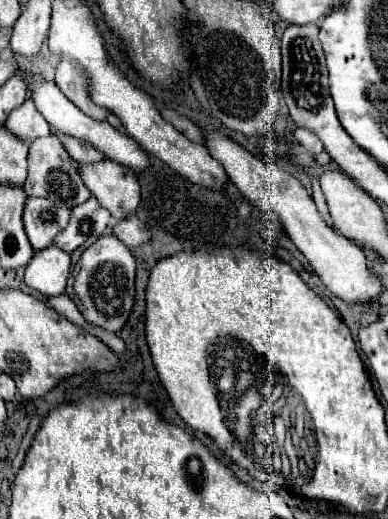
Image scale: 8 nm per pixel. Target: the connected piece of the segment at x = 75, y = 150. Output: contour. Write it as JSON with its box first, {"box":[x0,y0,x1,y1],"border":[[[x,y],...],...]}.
{"box":[51,130,105,164],"border":[[[51,130],[51,132],[53,132],[55,136],[59,136],[59,138],[61,138],[63,146],[67,148],[67,152],[71,154],[71,158],[73,158],[73,160],[77,160],[77,162],[85,162],[85,164],[105,160],[105,156],[103,156],[99,150],[95,150],[93,146],[89,146],[87,142],[81,142],[81,140],[71,138],[71,136],[63,136],[63,134],[61,134],[61,132],[57,132],[57,130]]]}

